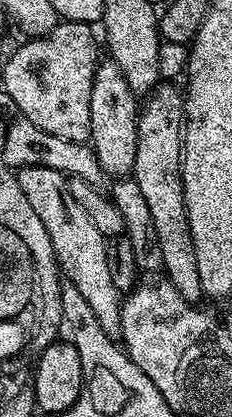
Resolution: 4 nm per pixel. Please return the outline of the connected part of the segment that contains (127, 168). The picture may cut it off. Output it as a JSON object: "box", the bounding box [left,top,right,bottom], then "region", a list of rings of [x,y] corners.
{"box":[90,58,138,177],"region":[[[110,58],[103,59],[96,68],[94,86],[90,94],[90,143],[105,176],[131,177],[134,154],[138,154],[138,100],[129,83]]]}

